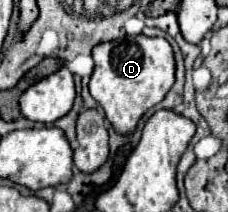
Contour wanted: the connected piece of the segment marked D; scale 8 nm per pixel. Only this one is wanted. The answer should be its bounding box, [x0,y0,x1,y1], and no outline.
[90,34,174,134]

